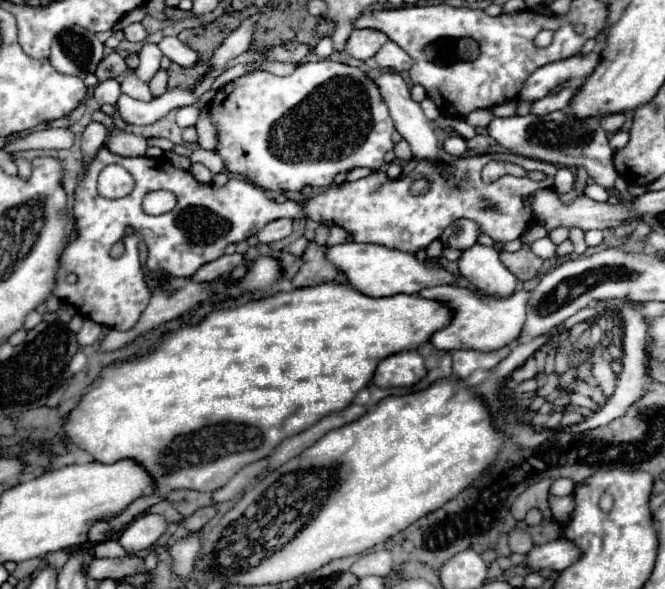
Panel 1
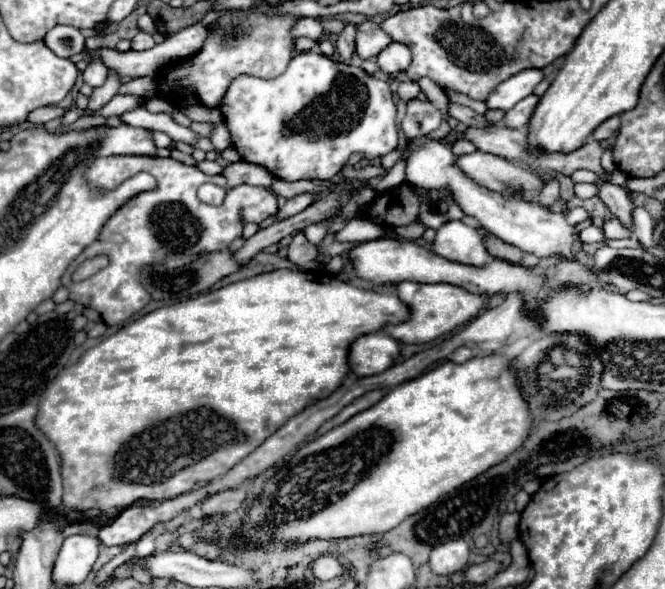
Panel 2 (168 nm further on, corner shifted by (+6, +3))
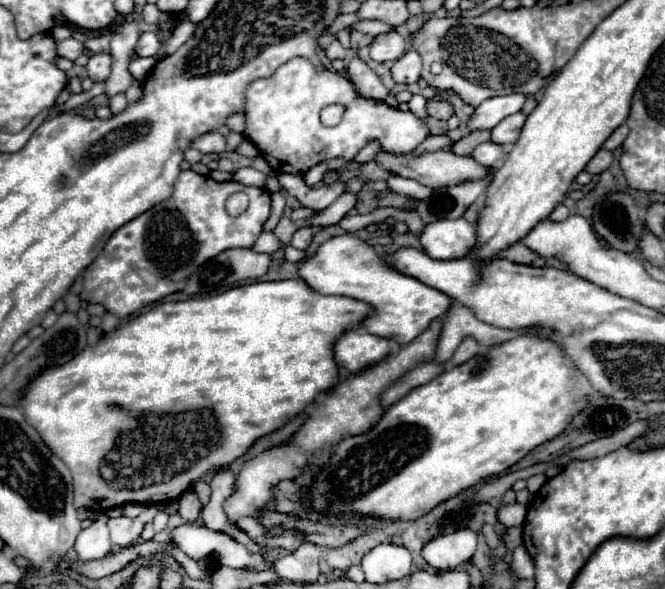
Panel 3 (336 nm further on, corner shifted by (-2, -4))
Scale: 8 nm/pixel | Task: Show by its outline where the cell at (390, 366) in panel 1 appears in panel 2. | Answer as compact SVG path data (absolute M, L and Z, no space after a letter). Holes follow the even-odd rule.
M384 330L360 336L350 348L350 368L358 376L374 376L400 358L400 342L392 340Z

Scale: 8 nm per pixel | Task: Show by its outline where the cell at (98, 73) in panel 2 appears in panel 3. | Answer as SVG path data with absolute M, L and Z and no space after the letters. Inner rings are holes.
M94 53L92 57L88 57L86 63L88 77L92 81L106 81L110 75L110 65L112 65L112 57L108 53Z

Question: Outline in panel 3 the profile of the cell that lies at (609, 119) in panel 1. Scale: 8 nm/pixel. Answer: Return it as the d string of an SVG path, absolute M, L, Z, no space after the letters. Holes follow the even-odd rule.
M620 125L606 141L604 141L604 149L608 149L608 151L614 151L616 147L620 147L622 143L624 143L624 139L626 139L626 135L628 135L628 125Z

